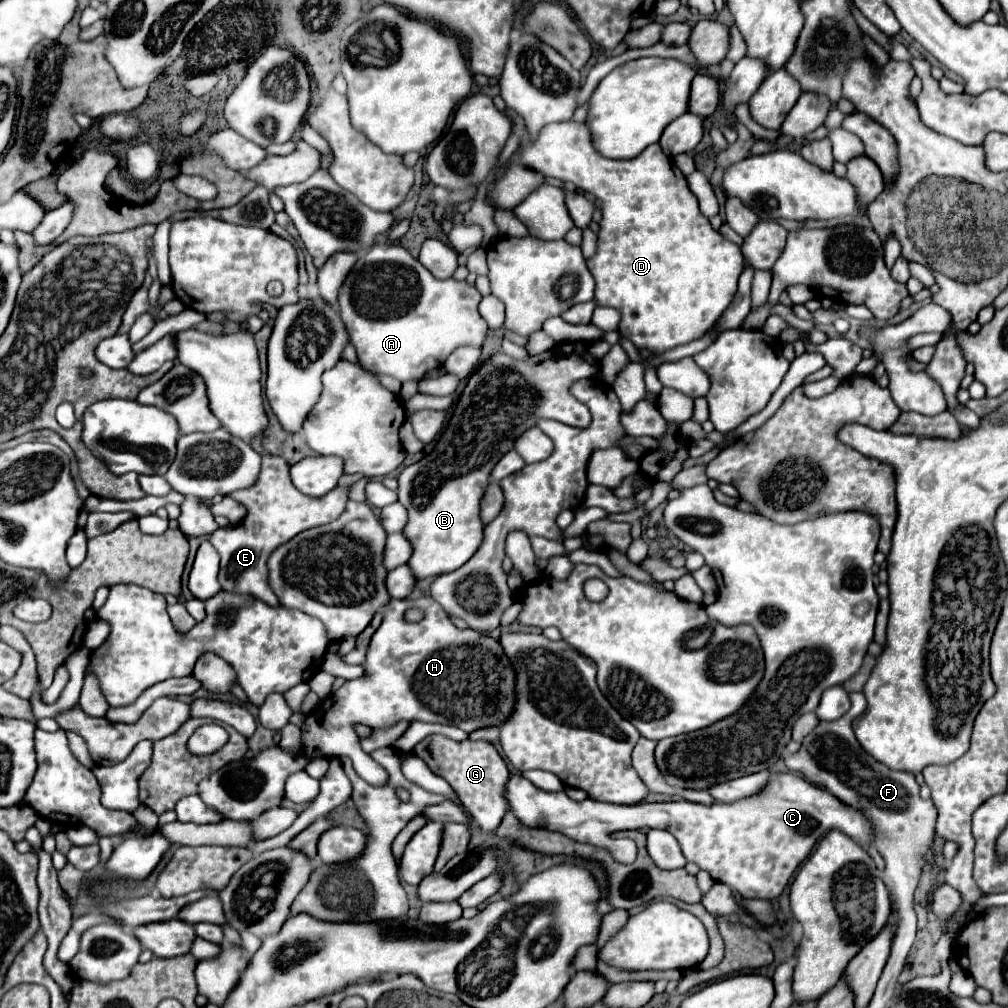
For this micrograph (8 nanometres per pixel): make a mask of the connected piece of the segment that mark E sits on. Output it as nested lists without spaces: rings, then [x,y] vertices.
[[[256,436],[250,440],[250,446],[262,456],[262,472],[258,482],[252,488],[230,492],[230,496],[246,506],[246,516],[240,524],[232,528],[218,528],[210,534],[210,544],[220,554],[220,574],[218,582],[222,590],[226,592],[244,592],[250,596],[256,596],[258,600],[264,600],[270,606],[278,606],[276,594],[272,592],[268,584],[268,556],[272,554],[272,548],[278,548],[278,544],[286,544],[292,540],[292,536],[314,528],[328,524],[336,520],[348,502],[348,492],[342,488],[334,488],[328,492],[322,500],[304,496],[292,482],[290,482],[290,466],[282,456],[274,456],[264,452],[262,438]]]

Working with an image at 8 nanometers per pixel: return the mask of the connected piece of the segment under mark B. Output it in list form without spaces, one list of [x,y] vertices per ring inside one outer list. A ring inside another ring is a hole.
[[[558,342],[548,352],[540,356],[526,356],[522,360],[496,352],[468,376],[468,382],[458,396],[434,450],[412,466],[406,466],[398,476],[398,500],[406,506],[410,516],[404,534],[414,546],[408,566],[414,570],[418,580],[426,576],[440,576],[442,572],[436,570],[458,570],[476,554],[484,538],[484,524],[480,520],[480,500],[484,496],[484,488],[490,484],[490,472],[496,466],[496,460],[514,448],[516,436],[524,434],[526,428],[536,426],[540,418],[558,420],[576,428],[586,428],[590,424],[590,410],[570,394],[570,386],[576,380],[596,376],[598,370],[600,362],[588,352],[586,342]]]

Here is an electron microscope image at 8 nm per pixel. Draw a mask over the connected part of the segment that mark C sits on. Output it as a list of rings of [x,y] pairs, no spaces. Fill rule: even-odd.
[[[516,774],[506,786],[506,798],[510,810],[526,826],[542,826],[566,834],[578,842],[590,842],[606,848],[620,863],[631,864],[637,856],[634,843],[617,841],[610,836],[614,830],[628,828],[660,828],[668,830],[680,844],[688,862],[696,862],[702,870],[708,870],[716,882],[728,884],[744,898],[772,900],[782,894],[792,872],[810,854],[818,838],[828,830],[842,830],[854,838],[860,846],[874,842],[872,826],[864,820],[860,810],[840,804],[828,790],[812,786],[796,774],[776,774],[754,796],[736,800],[732,804],[714,802],[710,806],[694,804],[688,800],[664,802],[664,804],[632,804],[618,806],[598,800],[576,802],[566,792],[544,792]]]

